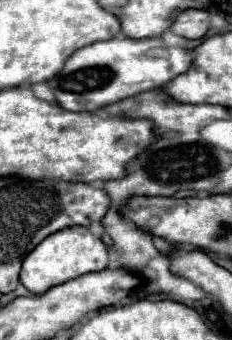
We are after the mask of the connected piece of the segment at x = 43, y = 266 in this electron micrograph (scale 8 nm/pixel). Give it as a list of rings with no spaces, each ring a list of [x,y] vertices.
[[[72,226],[72,228],[64,228],[60,232],[50,234],[24,258],[20,282],[32,294],[42,294],[52,286],[64,284],[66,280],[78,278],[88,272],[104,270],[106,266],[108,266],[108,248],[104,246],[104,242],[100,238],[96,238],[88,228]]]

